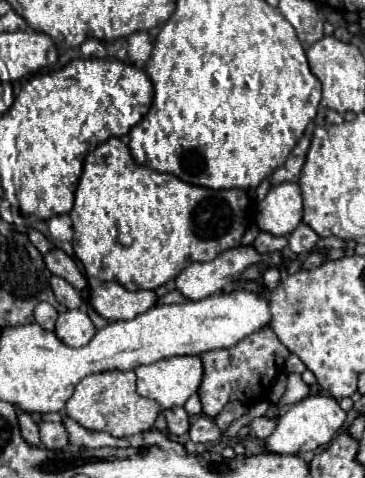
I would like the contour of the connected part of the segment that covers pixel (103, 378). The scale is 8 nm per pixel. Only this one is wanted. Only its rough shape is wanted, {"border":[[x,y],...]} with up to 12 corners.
{"border":[[135,372],[83,378],[69,418],[127,438],[151,430],[157,402],[135,392]]}

